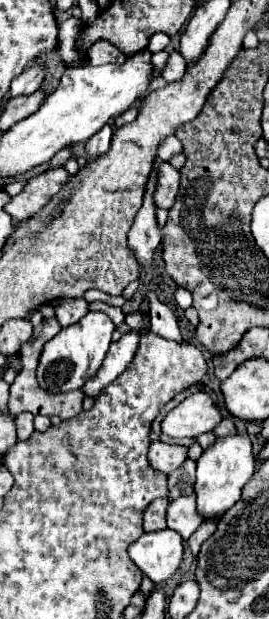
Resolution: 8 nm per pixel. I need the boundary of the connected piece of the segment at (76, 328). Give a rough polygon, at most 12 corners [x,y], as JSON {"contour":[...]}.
{"contour":[[88,312],[44,344],[38,384],[82,388],[108,352],[114,322]]}

